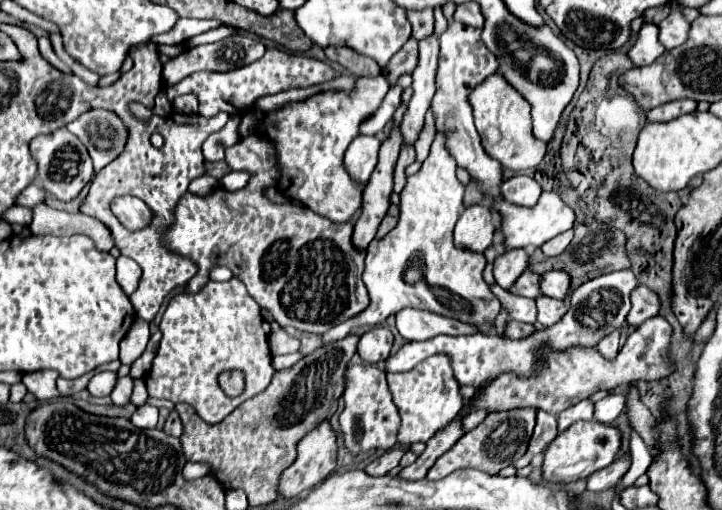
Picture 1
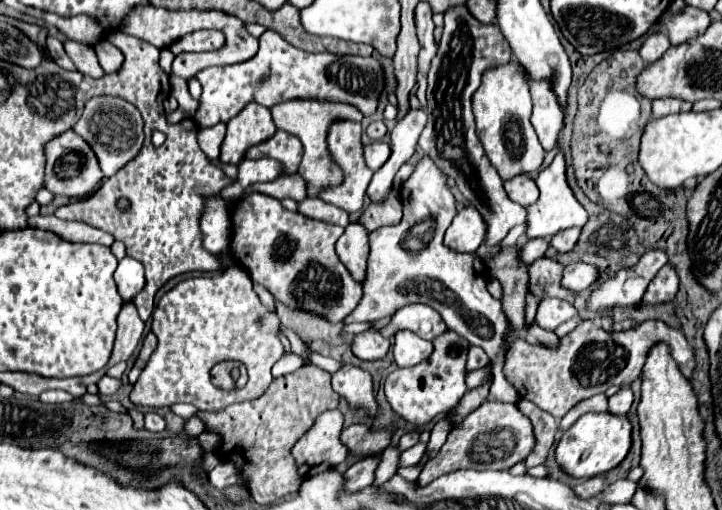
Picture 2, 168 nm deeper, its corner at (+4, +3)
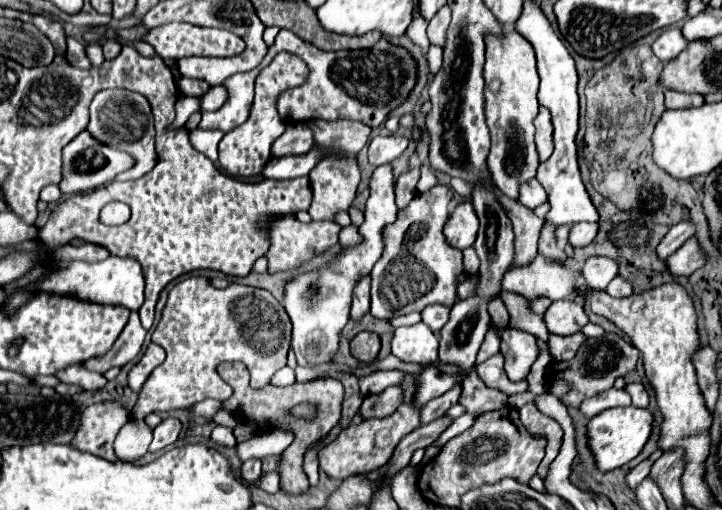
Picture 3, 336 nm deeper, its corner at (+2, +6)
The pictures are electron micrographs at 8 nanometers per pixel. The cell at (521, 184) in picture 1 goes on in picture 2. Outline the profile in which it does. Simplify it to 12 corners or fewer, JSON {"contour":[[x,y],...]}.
{"contour":[[528,175],[504,183],[512,201],[530,207],[538,187]]}

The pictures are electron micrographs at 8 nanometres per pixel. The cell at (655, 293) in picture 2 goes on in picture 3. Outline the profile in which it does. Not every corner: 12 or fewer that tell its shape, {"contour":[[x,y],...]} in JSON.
{"contour":[[688,238],[666,260],[672,276],[690,276],[704,264],[696,238]]}

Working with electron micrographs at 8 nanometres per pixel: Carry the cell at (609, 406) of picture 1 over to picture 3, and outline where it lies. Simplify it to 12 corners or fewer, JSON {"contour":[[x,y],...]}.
{"contour":[[640,382],[626,384],[624,388],[632,406],[646,408],[648,392]]}

